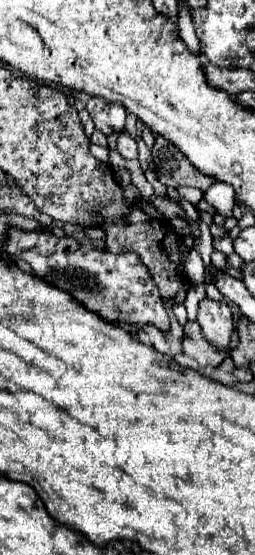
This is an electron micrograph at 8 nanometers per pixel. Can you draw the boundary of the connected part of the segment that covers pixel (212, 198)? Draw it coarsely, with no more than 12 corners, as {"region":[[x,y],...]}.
{"region":[[215,182],[205,200],[221,216],[231,216],[235,192],[229,184]]}

